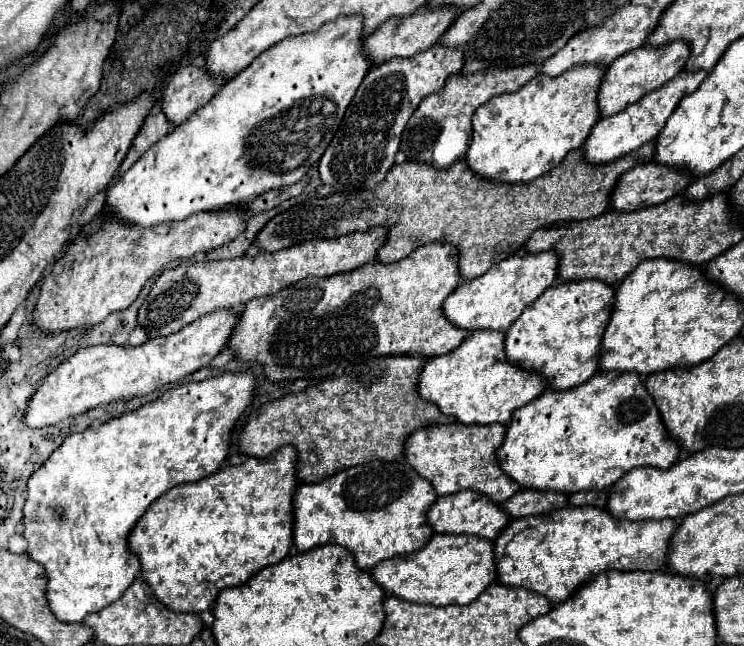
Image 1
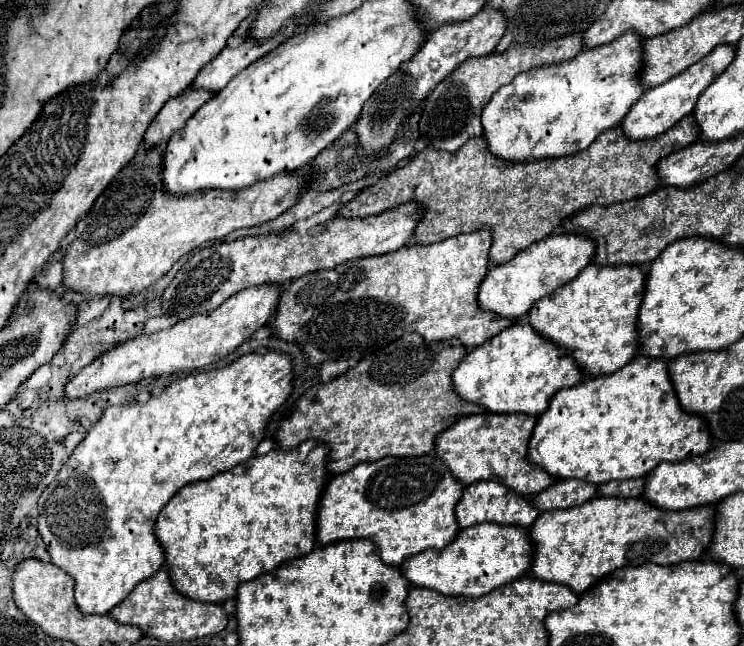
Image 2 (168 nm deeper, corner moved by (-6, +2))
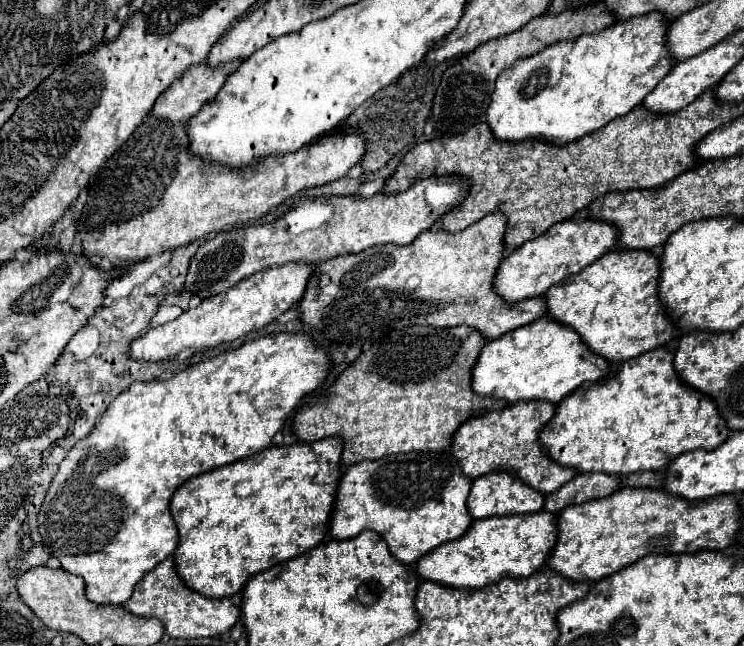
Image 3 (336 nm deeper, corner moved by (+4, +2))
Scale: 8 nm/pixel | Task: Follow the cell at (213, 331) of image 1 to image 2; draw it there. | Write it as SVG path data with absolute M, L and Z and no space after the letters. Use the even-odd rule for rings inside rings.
M254 285L240 293L234 293L212 313L188 317L184 321L178 321L170 329L162 329L152 335L140 335L136 339L130 339L114 347L112 351L104 353L88 367L84 367L78 375L74 375L66 385L66 397L80 399L88 393L102 391L108 387L138 383L142 379L148 379L150 375L170 375L178 371L202 369L230 355L238 345L250 339L254 331L264 327L276 313L280 293L282 293L282 285Z

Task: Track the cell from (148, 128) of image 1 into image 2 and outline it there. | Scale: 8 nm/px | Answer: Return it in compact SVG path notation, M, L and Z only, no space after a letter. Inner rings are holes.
M192 89L192 93L182 93L170 99L160 113L154 117L152 125L146 131L146 145L152 147L162 139L170 139L172 133L182 129L186 121L212 97L214 93L204 93L204 89Z

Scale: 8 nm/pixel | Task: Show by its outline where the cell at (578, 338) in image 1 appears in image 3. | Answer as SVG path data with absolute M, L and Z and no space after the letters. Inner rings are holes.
M608 251L598 261L584 267L580 273L570 275L568 279L560 281L558 285L550 287L544 293L546 317L576 331L582 343L594 355L604 357L610 363L634 359L646 351L662 347L664 343L668 343L678 335L678 331L662 311L662 305L658 301L656 279L658 279L658 257L652 255L650 251Z

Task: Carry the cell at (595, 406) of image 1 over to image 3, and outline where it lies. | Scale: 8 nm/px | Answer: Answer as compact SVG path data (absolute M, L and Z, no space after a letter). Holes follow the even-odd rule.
M666 347L652 349L650 353L642 353L626 363L622 363L616 375L608 379L600 379L586 387L576 389L568 397L564 397L556 405L554 417L540 431L538 441L544 453L558 465L576 469L578 473L598 471L610 475L630 475L638 471L660 471L674 457L694 451L694 449L714 449L722 441L726 441L726 425L718 417L714 409L714 401L706 401L706 397L698 397L698 393L690 393L690 389L682 389L678 385L678 377L674 377L674 355Z

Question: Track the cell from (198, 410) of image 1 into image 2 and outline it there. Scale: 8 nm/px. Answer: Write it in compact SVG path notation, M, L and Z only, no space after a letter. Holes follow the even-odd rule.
M272 349L268 353L246 353L242 357L238 357L236 361L232 361L230 365L218 367L218 369L210 369L210 371L198 371L198 373L190 373L188 377L176 379L174 383L170 383L166 387L166 391L158 397L150 397L148 403L126 403L126 405L112 405L104 411L102 419L88 431L86 439L76 447L76 451L70 455L66 469L68 471L60 471L56 475L56 479L52 481L52 487L46 489L38 501L38 509L40 509L40 519L38 519L38 531L40 537L44 539L48 553L52 557L52 563L60 569L64 569L68 575L72 575L76 579L76 603L80 607L82 613L108 613L110 609L114 609L120 601L124 601L130 591L142 583L144 579L152 577L162 565L164 565L164 549L160 547L160 541L154 535L154 527L156 527L156 517L162 511L162 507L188 483L196 481L196 479L210 479L220 471L228 471L238 463L248 461L258 443L264 439L266 435L266 427L268 421L272 419L272 415L280 409L280 405L286 403L286 399L292 395L294 391L294 377L296 371L292 367L292 357L284 351Z

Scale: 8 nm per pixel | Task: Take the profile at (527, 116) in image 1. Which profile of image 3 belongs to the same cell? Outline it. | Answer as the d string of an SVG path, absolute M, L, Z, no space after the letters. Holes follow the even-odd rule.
M650 13L650 17L618 21L600 33L562 41L516 61L498 77L488 105L486 123L494 139L506 143L542 139L566 145L594 133L614 117L626 115L672 67L662 49L662 33L666 33L666 25Z

